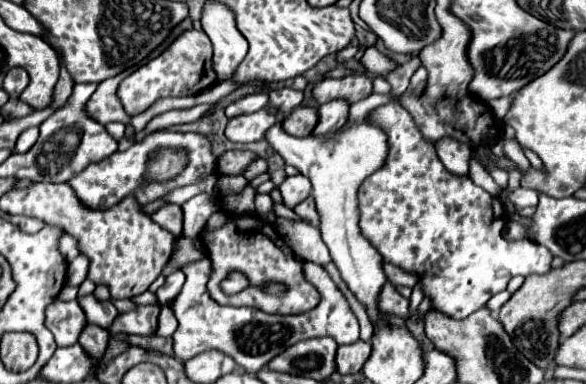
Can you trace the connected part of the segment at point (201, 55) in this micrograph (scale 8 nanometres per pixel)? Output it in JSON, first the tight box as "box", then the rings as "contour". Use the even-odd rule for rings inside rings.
{"box":[117,30,215,114],"contour":[[[197,30],[183,32],[159,58],[147,62],[145,66],[131,72],[117,88],[117,96],[127,114],[141,114],[153,106],[159,98],[169,96],[191,96],[203,88],[215,84],[215,74],[211,70],[211,42]]]}

